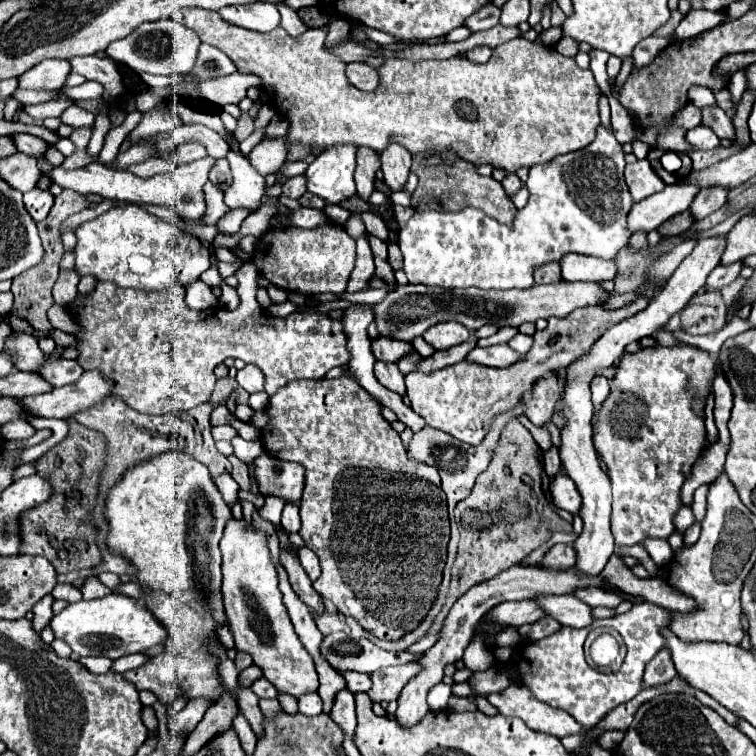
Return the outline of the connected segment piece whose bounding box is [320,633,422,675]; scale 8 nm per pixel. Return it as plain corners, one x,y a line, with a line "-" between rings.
330,633
322,639
320,645
322,657
336,669
336,671
360,671
360,673
374,673
388,665
402,665
410,663
422,653
410,651
384,651
376,647
368,639
350,639
346,633

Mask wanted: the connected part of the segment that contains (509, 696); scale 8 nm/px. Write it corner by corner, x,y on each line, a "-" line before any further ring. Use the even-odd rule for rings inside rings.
516,683
498,693
488,693
486,699
506,717
520,717
532,731
542,731
554,737
574,735
582,729
568,713
554,709
532,697
524,683

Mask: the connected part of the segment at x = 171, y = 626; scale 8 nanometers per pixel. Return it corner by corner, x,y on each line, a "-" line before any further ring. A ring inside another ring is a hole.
174,449
158,457
138,461
130,469
126,469
120,481
116,481
108,489
104,517
110,527
106,539
108,549
136,567
134,579
144,591
142,603
168,631
164,653
160,657
150,657
144,665
122,673
122,677
132,683
136,691
152,691
156,699
164,705
172,705
178,697
186,697
188,701
204,697
210,703
216,703
224,693
224,685
218,673
220,659
208,651
208,645
212,641
218,641
216,627
228,625
220,591
222,557
218,541
232,513
226,501
222,499
218,487
214,485
208,467
196,461
194,457

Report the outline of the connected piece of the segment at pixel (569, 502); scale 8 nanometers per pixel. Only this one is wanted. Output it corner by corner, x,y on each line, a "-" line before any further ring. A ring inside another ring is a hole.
558,473
554,477
554,481
550,483
550,495
552,495
552,501
556,503
556,507
570,511
572,515
578,515
582,499
580,499
580,493
578,493
574,481
570,481
570,477

